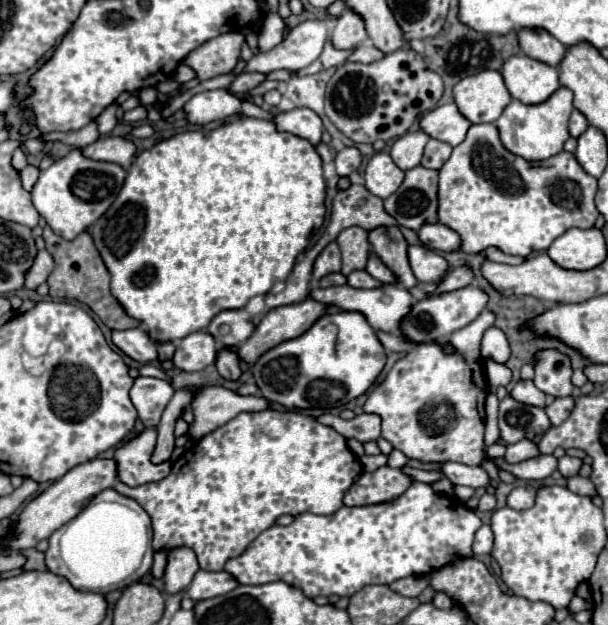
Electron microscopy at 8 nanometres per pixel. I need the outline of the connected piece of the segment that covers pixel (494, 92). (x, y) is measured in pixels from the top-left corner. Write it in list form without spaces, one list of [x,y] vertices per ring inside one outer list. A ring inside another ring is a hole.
[[[481,71],[481,75],[461,79],[453,87],[453,95],[455,105],[471,123],[495,123],[511,101],[499,71]]]

